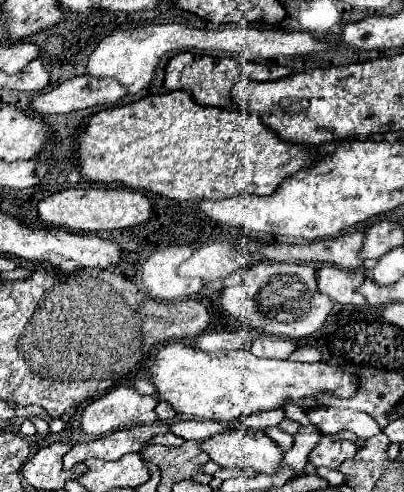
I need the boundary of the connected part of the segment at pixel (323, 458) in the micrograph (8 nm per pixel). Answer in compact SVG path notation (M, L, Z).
M323 436L320 443L310 451L308 461L314 467L330 467L338 469L340 463L351 459L358 452L359 447L353 442L347 440L334 441L328 436Z

